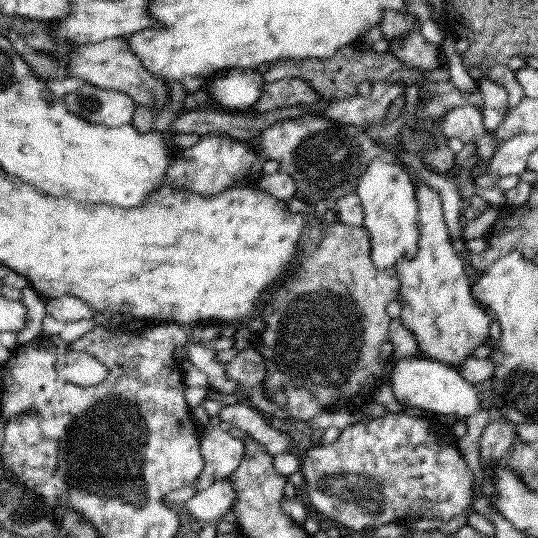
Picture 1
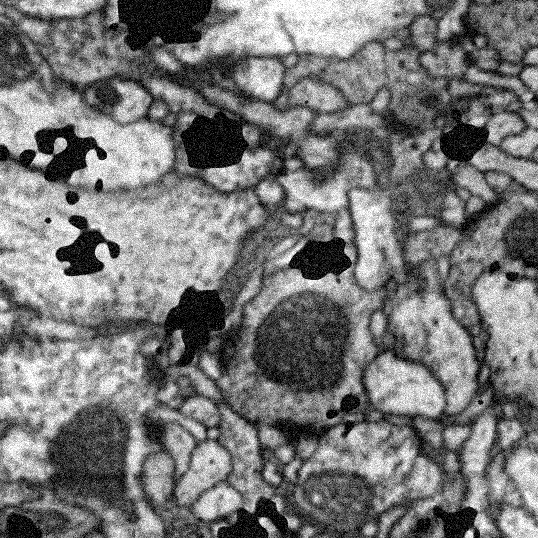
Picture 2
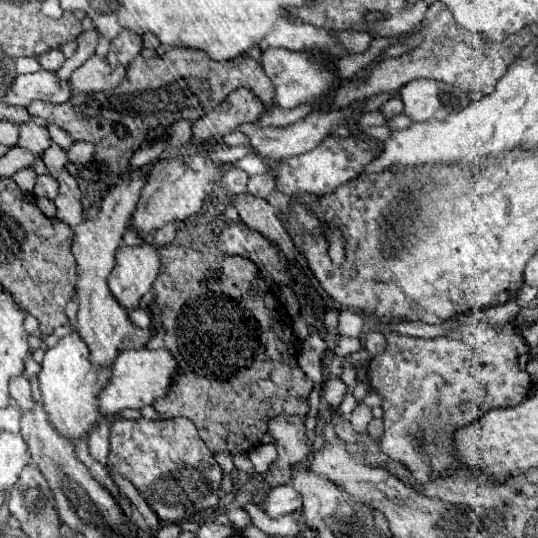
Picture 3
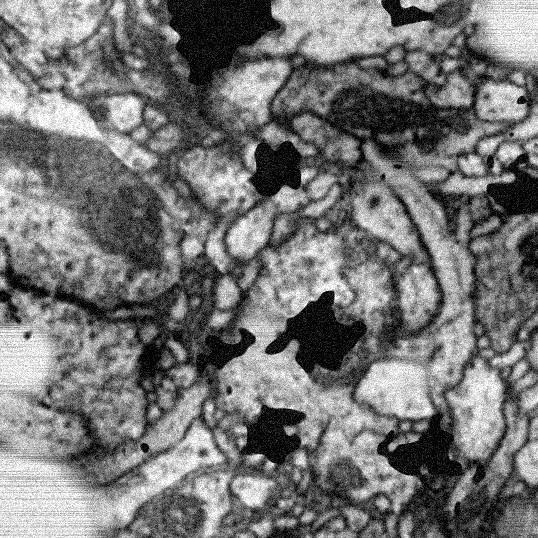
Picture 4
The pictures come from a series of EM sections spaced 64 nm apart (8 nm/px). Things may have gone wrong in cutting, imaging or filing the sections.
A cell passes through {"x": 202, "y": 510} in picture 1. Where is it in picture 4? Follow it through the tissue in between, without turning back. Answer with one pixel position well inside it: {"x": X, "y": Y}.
{"x": 255, "y": 492}

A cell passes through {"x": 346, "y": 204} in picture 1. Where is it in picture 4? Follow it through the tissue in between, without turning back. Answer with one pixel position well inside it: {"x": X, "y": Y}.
{"x": 387, "y": 255}

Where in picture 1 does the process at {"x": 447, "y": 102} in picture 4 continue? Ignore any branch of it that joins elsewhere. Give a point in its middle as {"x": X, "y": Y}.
{"x": 414, "y": 52}

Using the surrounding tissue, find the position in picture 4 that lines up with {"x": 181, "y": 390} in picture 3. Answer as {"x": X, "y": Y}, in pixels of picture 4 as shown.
{"x": 366, "y": 403}

